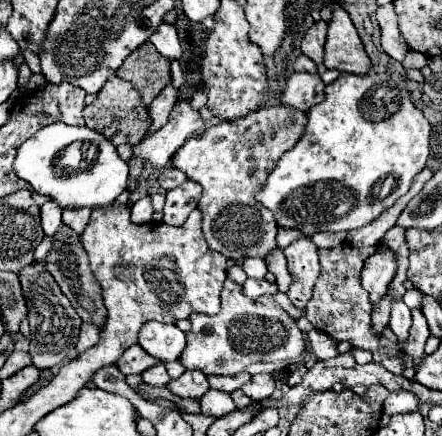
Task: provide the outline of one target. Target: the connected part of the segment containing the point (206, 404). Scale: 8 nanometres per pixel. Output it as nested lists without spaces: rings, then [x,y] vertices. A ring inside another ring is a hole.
[[[209,390],[203,398],[201,398],[201,412],[205,416],[215,416],[221,418],[229,412],[233,412],[237,406],[233,404],[231,396],[227,392],[219,392],[219,390]]]

